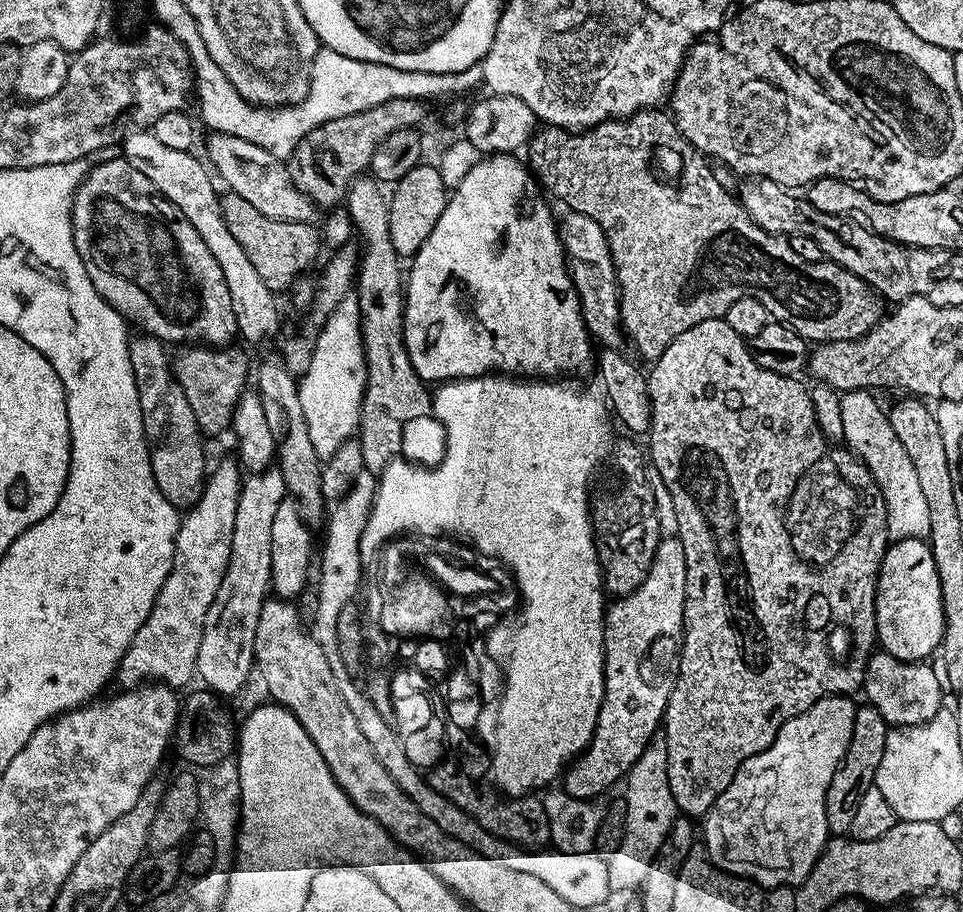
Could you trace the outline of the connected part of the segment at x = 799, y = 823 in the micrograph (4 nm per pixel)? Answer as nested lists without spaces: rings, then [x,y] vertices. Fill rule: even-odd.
[[[848,694],[818,698],[810,710],[787,720],[776,731],[774,742],[770,742],[766,750],[740,763],[730,786],[702,817],[703,851],[720,871],[751,880],[762,888],[795,886],[812,873],[830,839],[826,822],[826,790],[850,746],[850,734],[854,734],[854,714],[858,704],[852,700],[855,699]]]

